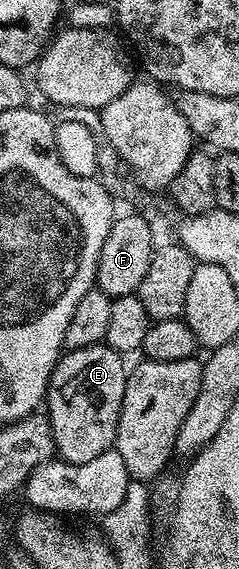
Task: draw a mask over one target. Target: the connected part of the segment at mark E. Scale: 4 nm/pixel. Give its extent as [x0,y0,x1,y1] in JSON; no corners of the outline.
[45,343,127,465]

